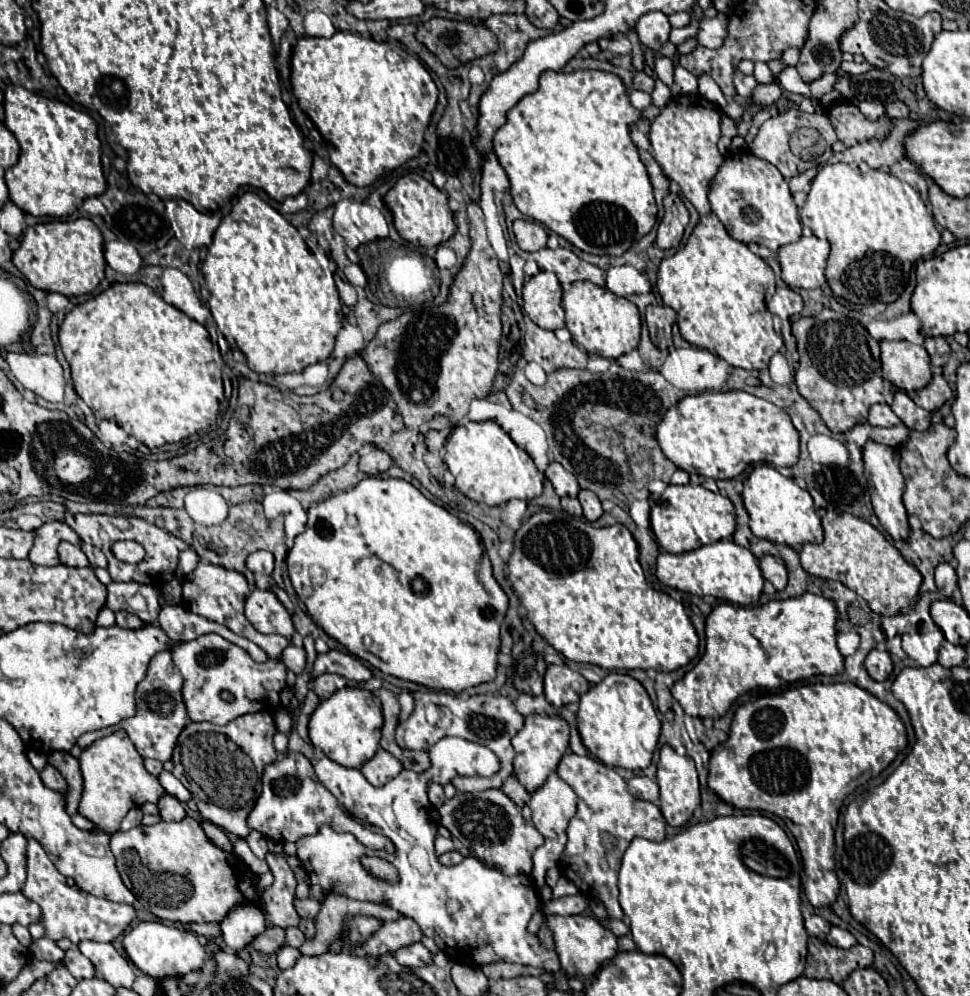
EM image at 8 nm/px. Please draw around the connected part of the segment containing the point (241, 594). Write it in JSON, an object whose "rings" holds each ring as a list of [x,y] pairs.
{"rings":[[[199,562],[197,568],[185,576],[183,582],[183,606],[207,620],[215,620],[219,624],[225,624],[227,628],[231,628],[235,634],[249,638],[251,642],[255,642],[259,648],[263,648],[267,652],[269,658],[279,658],[283,648],[287,648],[291,642],[283,636],[265,636],[261,632],[257,632],[251,622],[245,618],[243,614],[243,602],[249,596],[251,588],[247,584],[247,578],[243,574],[237,574],[235,570],[225,570],[223,566],[213,566],[207,562]]]}

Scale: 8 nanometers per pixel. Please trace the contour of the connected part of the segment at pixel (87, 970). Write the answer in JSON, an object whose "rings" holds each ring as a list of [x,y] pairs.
{"rings":[[[69,948],[65,952],[63,964],[77,980],[85,980],[85,978],[93,978],[95,976],[95,966],[77,948]]]}

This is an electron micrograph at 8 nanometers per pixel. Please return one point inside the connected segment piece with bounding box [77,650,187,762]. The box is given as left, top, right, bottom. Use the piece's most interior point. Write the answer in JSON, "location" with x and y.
{"location":[161,715]}

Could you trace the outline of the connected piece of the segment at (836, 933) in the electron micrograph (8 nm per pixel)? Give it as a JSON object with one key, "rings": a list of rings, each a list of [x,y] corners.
{"rings":[[[835,928],[835,930],[831,932],[831,936],[829,936],[829,942],[831,942],[833,946],[839,946],[839,948],[849,948],[849,946],[855,944],[855,938],[853,938],[847,930]]]}

